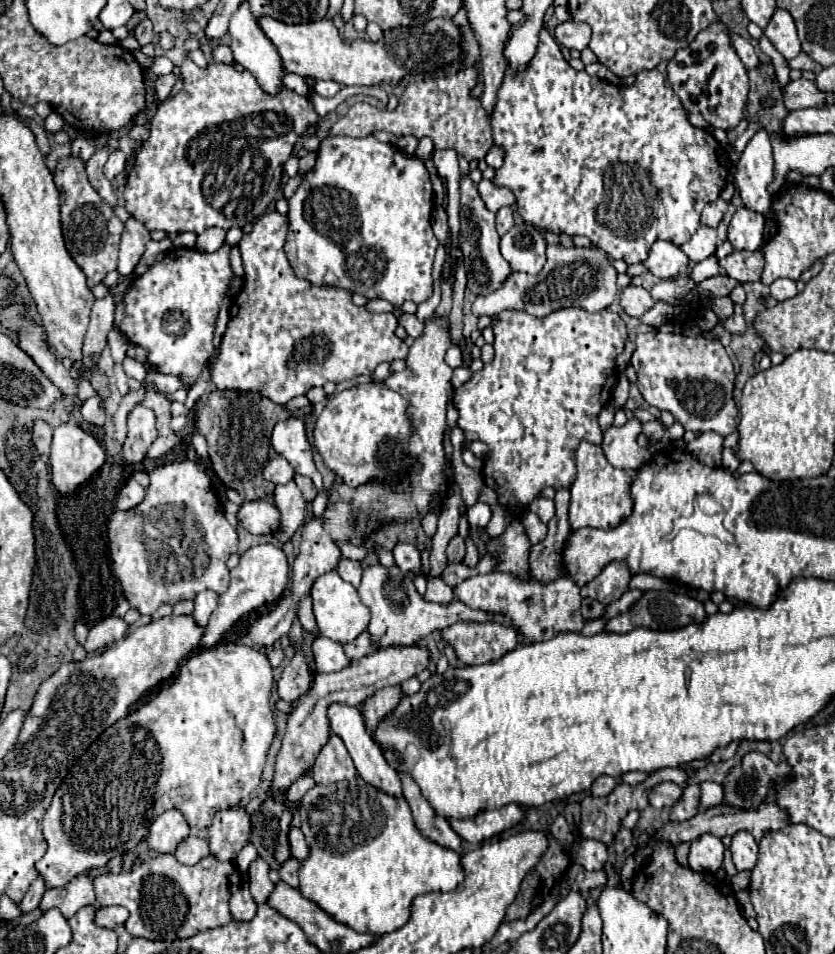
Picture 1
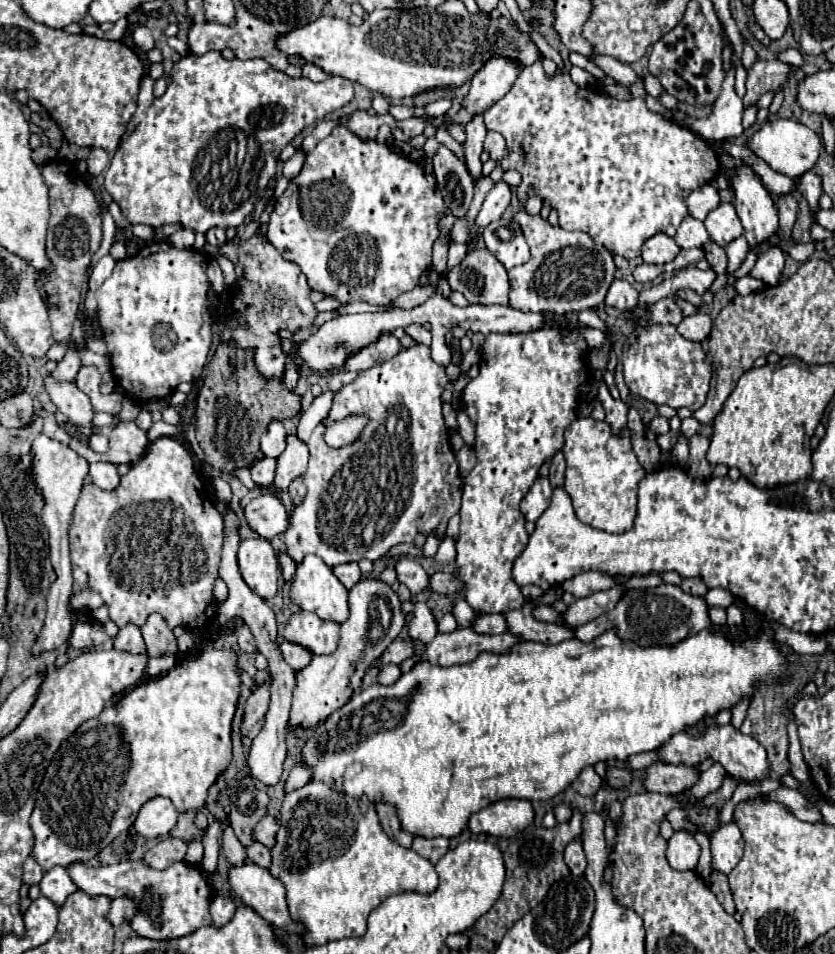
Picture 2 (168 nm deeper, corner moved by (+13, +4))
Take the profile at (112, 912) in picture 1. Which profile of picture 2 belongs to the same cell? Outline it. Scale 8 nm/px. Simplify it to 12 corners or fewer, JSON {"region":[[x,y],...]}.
{"region":[[126,897],[114,899],[106,921],[116,927],[130,921],[136,905]]}

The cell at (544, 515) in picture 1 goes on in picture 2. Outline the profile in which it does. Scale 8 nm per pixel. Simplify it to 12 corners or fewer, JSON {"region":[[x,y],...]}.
{"region":[[538,477],[520,503],[526,521],[550,507],[552,487]]}

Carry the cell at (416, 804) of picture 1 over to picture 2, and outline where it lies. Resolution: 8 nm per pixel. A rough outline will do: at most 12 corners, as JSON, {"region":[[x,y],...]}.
{"region":[[416,835],[412,849],[438,863],[450,843],[446,837]]}

